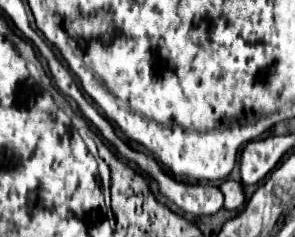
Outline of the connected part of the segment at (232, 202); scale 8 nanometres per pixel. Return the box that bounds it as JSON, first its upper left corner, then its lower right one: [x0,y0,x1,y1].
[220,179,244,211]

